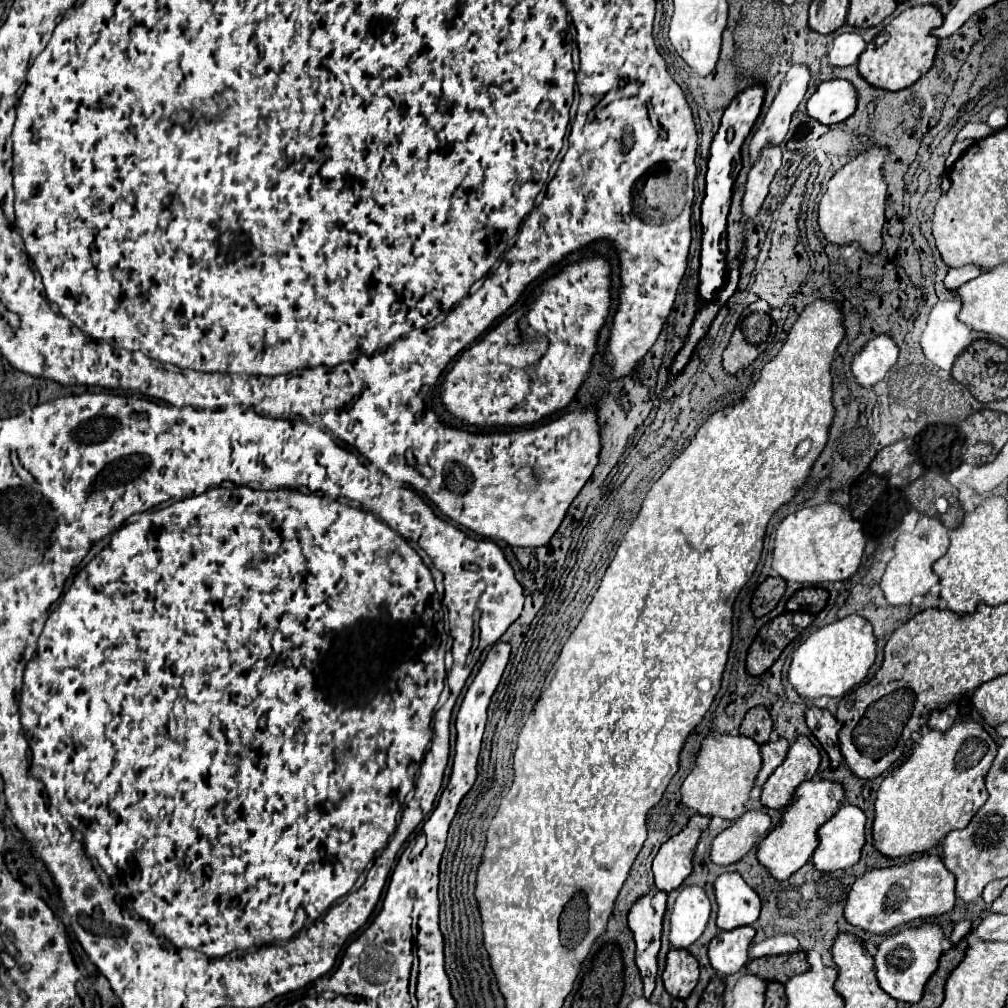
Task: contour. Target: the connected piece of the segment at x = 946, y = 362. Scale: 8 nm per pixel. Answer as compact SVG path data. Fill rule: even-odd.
M941 300L929 314L927 328L921 336L925 356L943 370L951 370L955 358L973 342L973 330L957 320L961 300Z

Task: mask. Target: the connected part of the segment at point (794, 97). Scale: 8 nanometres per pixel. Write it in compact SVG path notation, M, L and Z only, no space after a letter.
M793 64L791 70L787 72L767 116L765 116L765 122L759 126L759 130L751 138L751 144L749 144L751 162L755 162L759 158L761 148L783 142L783 138L789 130L791 116L797 110L799 102L803 100L809 82L811 82L809 66L807 64Z

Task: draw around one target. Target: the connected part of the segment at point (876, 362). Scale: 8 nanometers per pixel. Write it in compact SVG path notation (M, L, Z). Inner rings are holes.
M881 334L867 342L863 350L853 358L851 370L857 382L865 388L885 378L889 368L899 360L899 346L889 334Z

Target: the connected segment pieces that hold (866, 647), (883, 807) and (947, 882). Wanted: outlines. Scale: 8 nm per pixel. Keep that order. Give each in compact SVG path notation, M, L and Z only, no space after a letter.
M851 614L819 628L795 650L789 668L789 682L803 698L843 696L867 678L875 664L875 650L877 638L873 634L873 624L859 614Z
M971 718L957 720L945 732L931 728L923 734L913 754L879 786L873 820L875 848L891 858L909 856L939 844L951 830L965 828L987 800L985 776L995 756L995 740Z
M919 856L909 862L869 870L855 880L847 896L845 918L849 924L869 934L889 934L893 928L917 918L931 918L949 912L955 906L955 876L943 866L939 856Z

